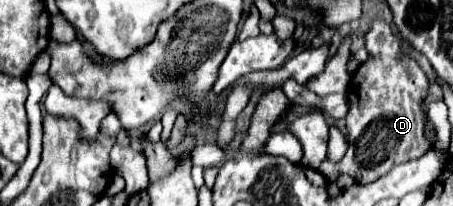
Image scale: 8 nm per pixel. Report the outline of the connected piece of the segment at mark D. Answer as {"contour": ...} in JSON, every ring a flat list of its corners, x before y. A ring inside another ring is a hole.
{"contour":[[373,22,371,30,365,34,365,48,371,52,373,58,363,62,357,72,351,76,349,88,347,88,347,102,349,102,349,114,347,114,347,140,349,148,345,156,339,162,323,162,319,166,319,172,335,182,339,174,349,174,357,180,357,184,371,184,385,176,393,166,409,162,413,158,419,158,427,152,427,140,423,138,423,98,427,96,429,78,419,68,419,64,411,56,403,56,401,60,395,60,395,54,401,52,401,40,395,34,395,26,391,22]]}

